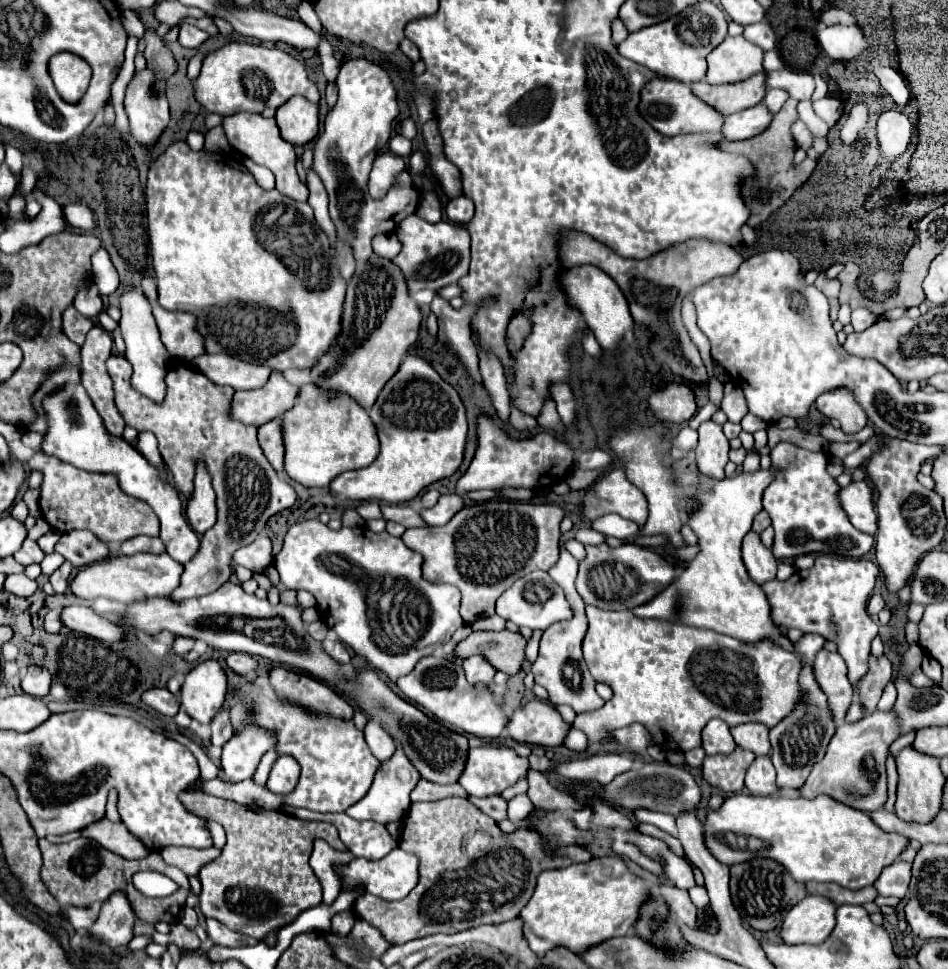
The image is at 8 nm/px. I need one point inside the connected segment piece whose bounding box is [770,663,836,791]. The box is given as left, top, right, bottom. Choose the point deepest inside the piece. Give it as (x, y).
(800, 740)

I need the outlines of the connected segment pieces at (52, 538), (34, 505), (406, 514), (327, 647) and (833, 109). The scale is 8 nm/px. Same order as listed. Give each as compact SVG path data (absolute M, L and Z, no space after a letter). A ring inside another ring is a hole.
M51 530L42 536L37 543L45 554L49 554L49 552L53 552L54 547L61 535L62 534L58 533L58 531Z
M40 488L28 489L23 496L23 500L28 506L29 515L36 519L41 516L40 508L38 504Z
M382 503L382 515L386 521L396 521L404 527L426 527L424 519L420 517L420 513L416 509L412 509L410 505L388 505Z
M326 637L324 643L322 643L322 647L324 647L324 651L326 651L334 661L338 661L338 663L342 663L342 665L350 663L350 655L348 655L344 643L340 643L338 639L334 639L334 637Z
M826 95L824 99L814 103L814 113L820 119L824 119L828 125L834 125L840 119L840 115L842 115L842 101L836 99L836 97Z

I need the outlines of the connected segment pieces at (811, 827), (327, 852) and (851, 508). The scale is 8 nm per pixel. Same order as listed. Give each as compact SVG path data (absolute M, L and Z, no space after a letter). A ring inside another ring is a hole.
M732 795L722 807L708 809L704 821L704 843L706 849L730 867L756 857L772 859L786 867L794 881L832 881L846 889L860 889L872 885L884 867L888 867L906 847L908 839L898 833L886 833L868 817L848 805L832 801L828 795L818 795L814 799L806 797L752 797L752 795ZM726 833L742 835L746 839L760 839L760 851L752 853L748 849L732 849L726 843Z
M320 839L314 843L310 865L322 885L322 891L324 891L322 903L324 905L332 905L340 893L342 879L336 873L336 865L348 865L352 859L354 859L354 855L350 851L340 853L340 851L332 849L326 841L320 841Z
M852 481L848 487L842 487L838 493L838 499L842 501L840 507L846 511L850 523L864 531L864 533L876 533L876 511L872 505L872 489L868 481Z

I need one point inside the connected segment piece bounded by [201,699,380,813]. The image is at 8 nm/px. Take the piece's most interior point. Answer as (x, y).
(337, 767)

